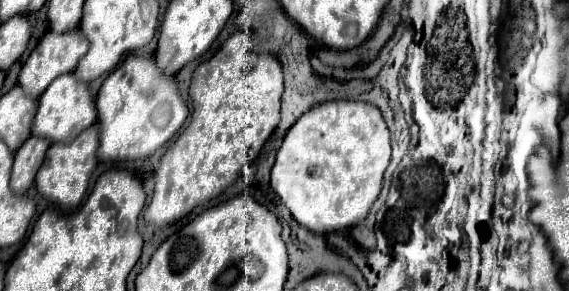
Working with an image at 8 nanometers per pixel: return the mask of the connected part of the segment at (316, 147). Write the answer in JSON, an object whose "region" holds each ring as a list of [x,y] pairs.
{"region":[[[328,101],[304,113],[286,133],[282,147],[276,153],[276,163],[270,173],[270,185],[280,201],[290,209],[292,217],[316,235],[338,233],[362,223],[376,197],[382,191],[384,171],[390,163],[390,131],[378,107],[362,101]]]}

